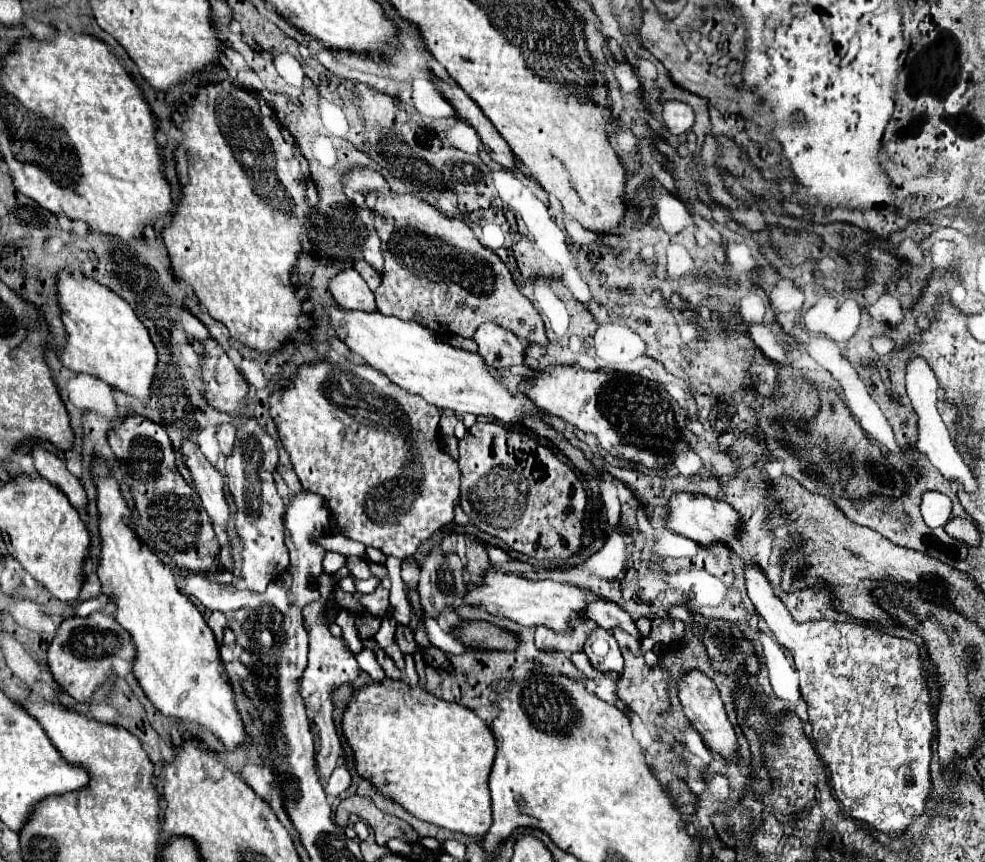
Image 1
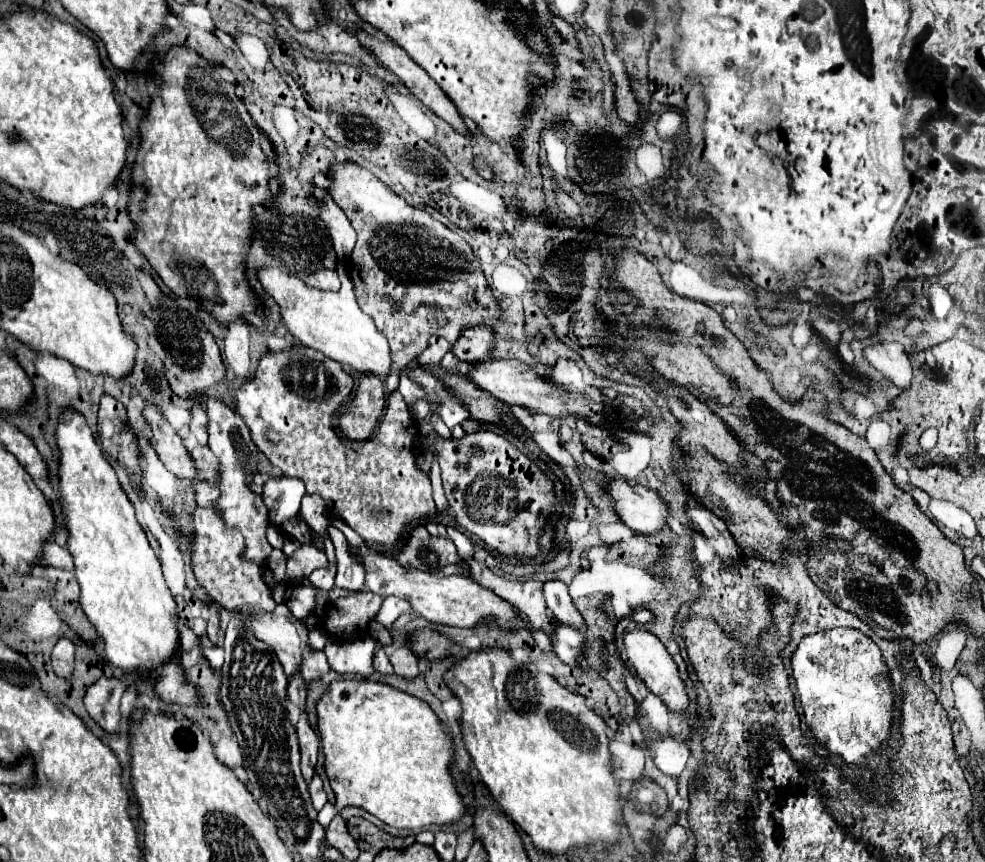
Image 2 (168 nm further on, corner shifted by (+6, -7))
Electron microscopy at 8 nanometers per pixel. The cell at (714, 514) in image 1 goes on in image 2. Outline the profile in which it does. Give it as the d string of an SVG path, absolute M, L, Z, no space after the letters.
M612 480L606 492L616 502L622 522L632 530L640 534L658 534L668 524L670 506L656 490Z

